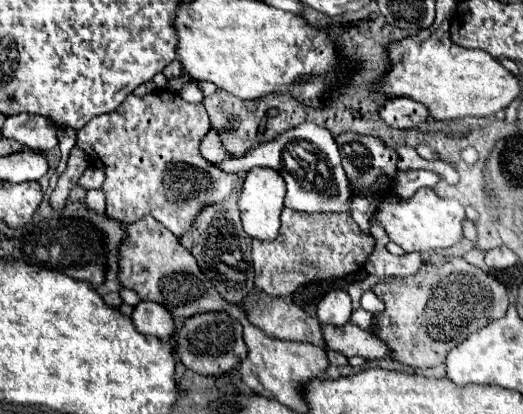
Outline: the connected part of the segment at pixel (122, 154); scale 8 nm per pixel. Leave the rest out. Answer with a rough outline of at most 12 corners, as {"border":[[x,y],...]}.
{"border":[[130,96],[76,146],[106,212],[180,236],[236,178],[198,144],[206,108]]}

